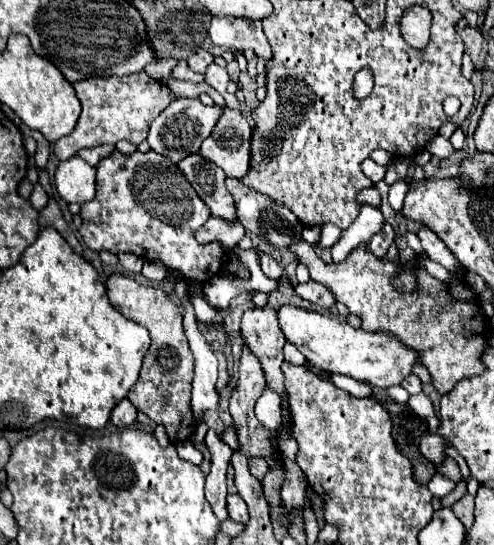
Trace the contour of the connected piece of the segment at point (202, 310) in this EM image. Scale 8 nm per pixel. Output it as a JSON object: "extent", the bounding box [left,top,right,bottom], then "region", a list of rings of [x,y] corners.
{"extent":[195,294,221,322],"region":[[[195,294],[195,318],[197,318],[199,322],[209,322],[209,320],[221,322],[219,310],[211,308],[211,306],[205,302],[203,294]]]}

